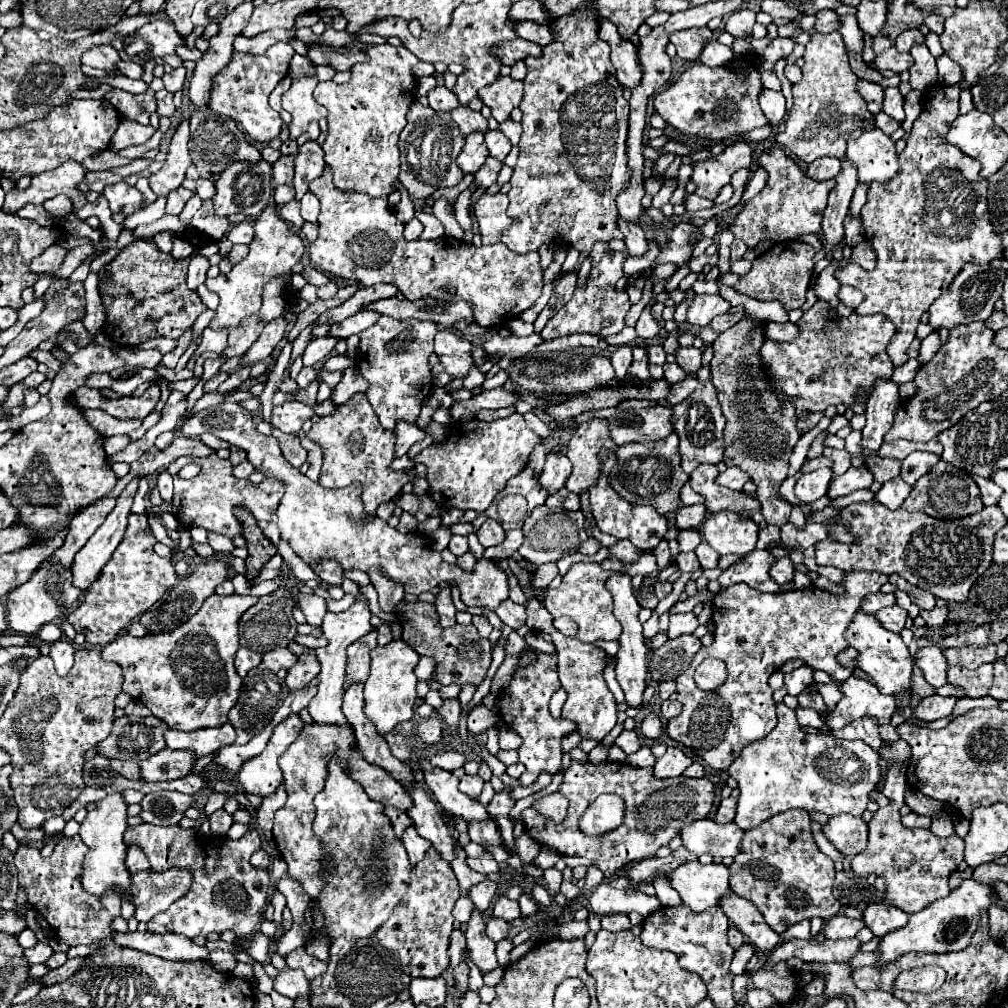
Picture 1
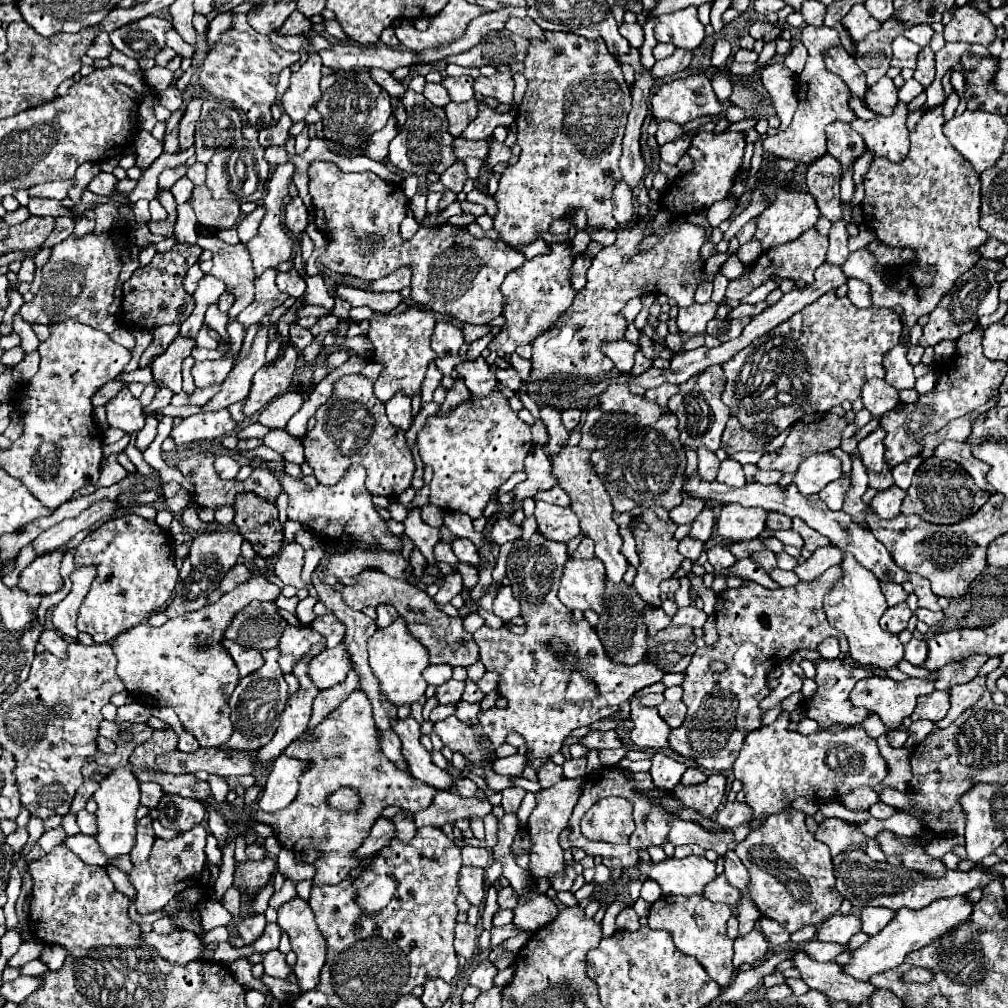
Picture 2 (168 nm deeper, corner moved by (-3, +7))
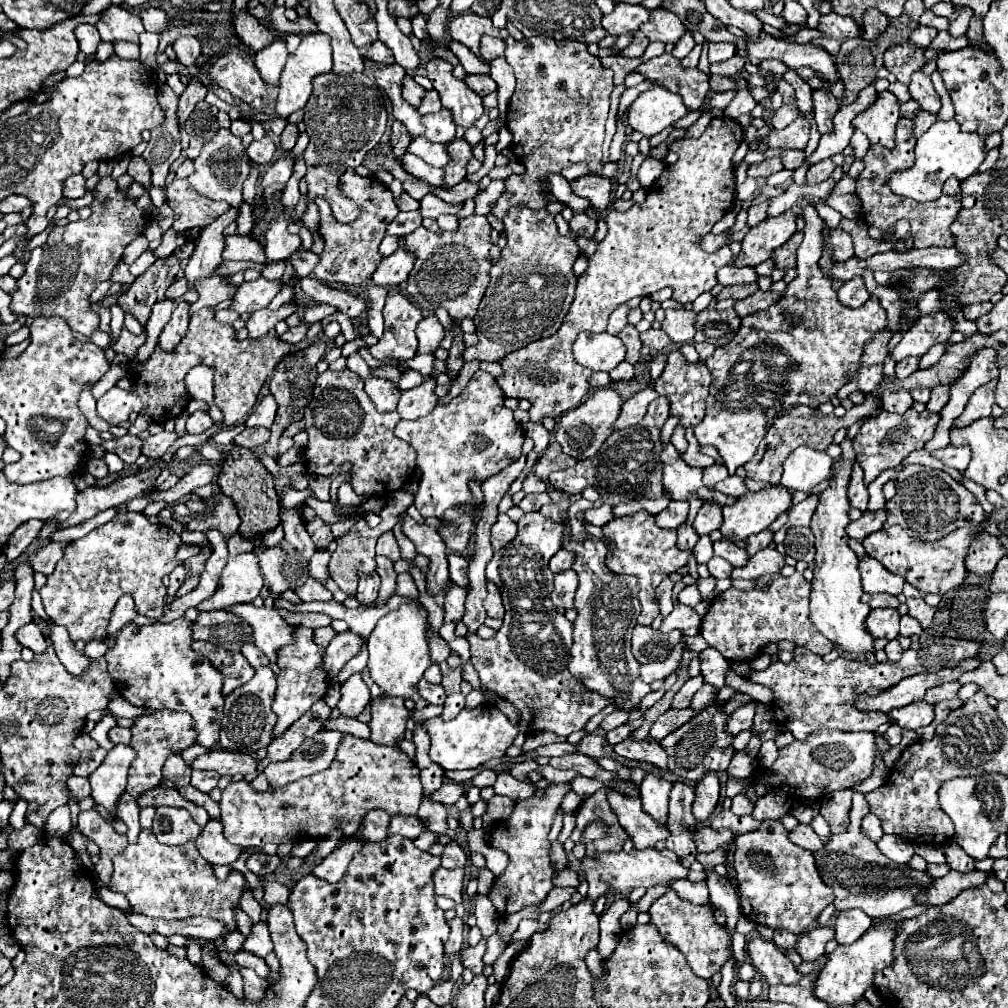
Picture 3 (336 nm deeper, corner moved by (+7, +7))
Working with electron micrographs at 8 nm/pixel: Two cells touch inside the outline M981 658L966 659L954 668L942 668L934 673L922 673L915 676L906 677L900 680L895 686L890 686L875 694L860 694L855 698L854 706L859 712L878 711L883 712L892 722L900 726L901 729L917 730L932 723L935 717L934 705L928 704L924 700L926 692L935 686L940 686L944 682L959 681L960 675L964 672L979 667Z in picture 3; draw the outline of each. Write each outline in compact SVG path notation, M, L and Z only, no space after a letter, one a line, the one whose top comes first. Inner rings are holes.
M981 658L966 659L954 668L942 668L934 673L922 673L906 677L895 686L890 686L875 694L860 694L855 698L854 706L859 712L878 711L889 715L896 708L923 700L926 692L944 682L959 681L964 672L979 667Z
M918 700L907 704L903 708L896 708L888 715L892 722L901 729L917 730L932 723L935 717L934 705L928 704L925 700Z

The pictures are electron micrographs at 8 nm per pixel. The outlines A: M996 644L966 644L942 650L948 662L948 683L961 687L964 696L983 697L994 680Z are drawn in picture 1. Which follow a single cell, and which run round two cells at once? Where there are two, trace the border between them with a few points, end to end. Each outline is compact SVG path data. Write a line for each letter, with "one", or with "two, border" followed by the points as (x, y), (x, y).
A: two, border (993, 662), (984, 662), (975, 668), (968, 668), (957, 663), (949, 667)

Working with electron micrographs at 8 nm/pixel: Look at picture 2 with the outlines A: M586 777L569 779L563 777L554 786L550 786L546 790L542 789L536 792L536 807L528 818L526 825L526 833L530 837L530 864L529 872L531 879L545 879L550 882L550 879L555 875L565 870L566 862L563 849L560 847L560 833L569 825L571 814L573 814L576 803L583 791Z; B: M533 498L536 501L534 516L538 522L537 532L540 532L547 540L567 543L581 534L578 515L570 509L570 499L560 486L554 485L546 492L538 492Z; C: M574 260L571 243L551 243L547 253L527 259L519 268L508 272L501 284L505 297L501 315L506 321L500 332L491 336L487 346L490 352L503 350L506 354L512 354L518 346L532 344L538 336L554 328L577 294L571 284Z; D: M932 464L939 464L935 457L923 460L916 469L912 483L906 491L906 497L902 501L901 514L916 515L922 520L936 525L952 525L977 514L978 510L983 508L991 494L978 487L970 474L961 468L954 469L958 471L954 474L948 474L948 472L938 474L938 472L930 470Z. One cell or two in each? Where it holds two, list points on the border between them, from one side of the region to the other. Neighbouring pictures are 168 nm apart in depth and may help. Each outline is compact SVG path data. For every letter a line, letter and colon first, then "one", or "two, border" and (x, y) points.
A: one
B: two, border (536, 501), (543, 500), (555, 505), (568, 507)
C: one
D: one

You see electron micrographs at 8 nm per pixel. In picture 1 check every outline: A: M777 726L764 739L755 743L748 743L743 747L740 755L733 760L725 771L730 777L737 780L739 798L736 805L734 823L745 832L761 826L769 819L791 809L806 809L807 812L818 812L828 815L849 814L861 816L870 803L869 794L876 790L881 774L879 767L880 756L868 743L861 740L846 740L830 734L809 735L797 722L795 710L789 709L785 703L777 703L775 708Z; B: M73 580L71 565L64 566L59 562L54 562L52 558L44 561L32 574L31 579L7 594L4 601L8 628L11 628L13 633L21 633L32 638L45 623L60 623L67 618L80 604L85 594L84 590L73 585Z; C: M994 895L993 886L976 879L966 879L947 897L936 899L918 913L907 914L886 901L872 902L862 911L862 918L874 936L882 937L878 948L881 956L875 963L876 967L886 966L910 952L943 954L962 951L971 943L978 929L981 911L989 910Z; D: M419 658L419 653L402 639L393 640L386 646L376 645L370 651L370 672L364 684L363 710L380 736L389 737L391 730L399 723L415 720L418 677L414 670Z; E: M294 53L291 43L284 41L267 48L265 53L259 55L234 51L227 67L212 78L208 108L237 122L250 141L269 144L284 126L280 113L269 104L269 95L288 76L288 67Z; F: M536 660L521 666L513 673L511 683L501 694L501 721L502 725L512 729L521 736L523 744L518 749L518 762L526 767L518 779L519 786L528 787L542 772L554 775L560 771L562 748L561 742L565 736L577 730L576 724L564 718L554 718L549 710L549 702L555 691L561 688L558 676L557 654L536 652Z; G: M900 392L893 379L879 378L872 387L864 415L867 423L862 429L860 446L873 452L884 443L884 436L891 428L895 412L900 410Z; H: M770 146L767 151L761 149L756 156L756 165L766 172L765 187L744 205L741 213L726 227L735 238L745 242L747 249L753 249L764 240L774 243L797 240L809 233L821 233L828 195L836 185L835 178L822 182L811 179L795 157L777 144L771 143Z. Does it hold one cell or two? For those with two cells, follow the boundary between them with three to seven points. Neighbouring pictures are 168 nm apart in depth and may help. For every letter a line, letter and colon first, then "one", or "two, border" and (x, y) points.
A: one
B: one
C: two, border (909, 914), (906, 923), (902, 927), (891, 930), (882, 938)
D: one
E: one
F: one
G: one
H: one

